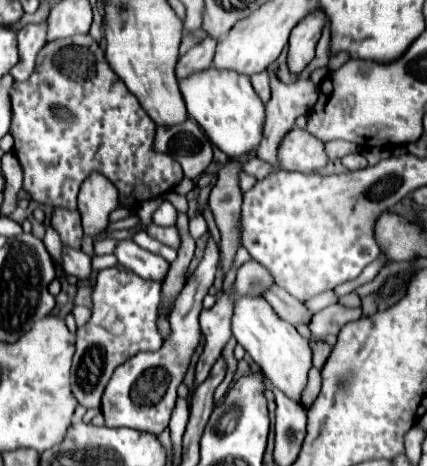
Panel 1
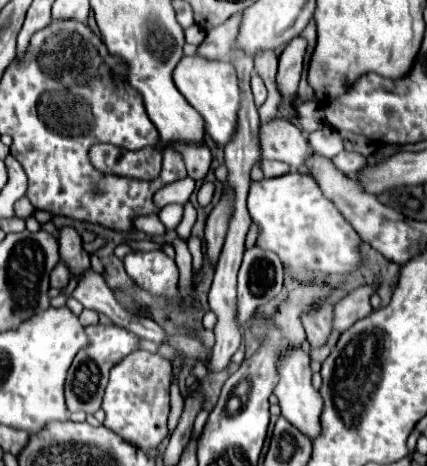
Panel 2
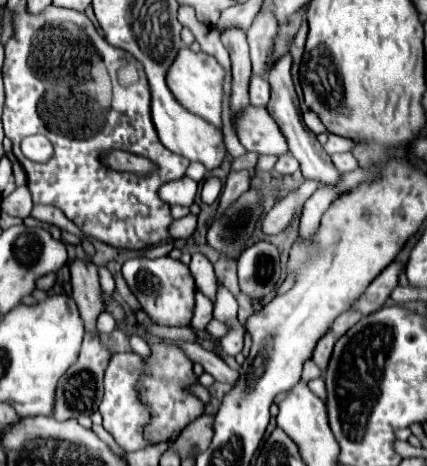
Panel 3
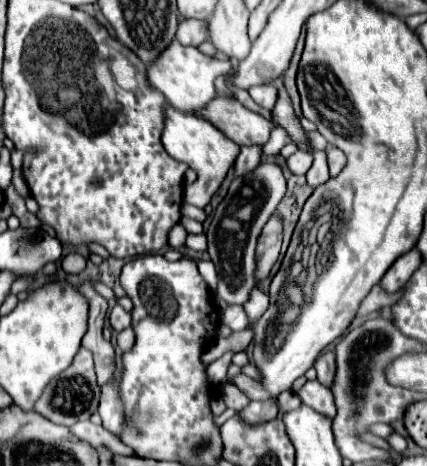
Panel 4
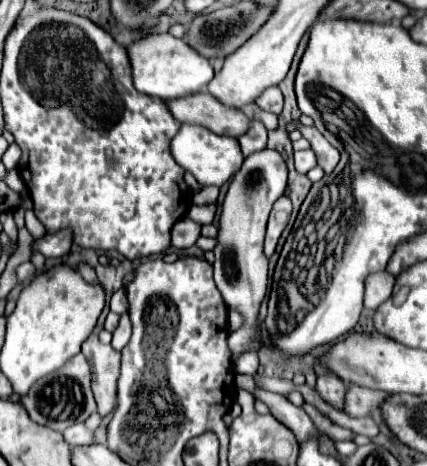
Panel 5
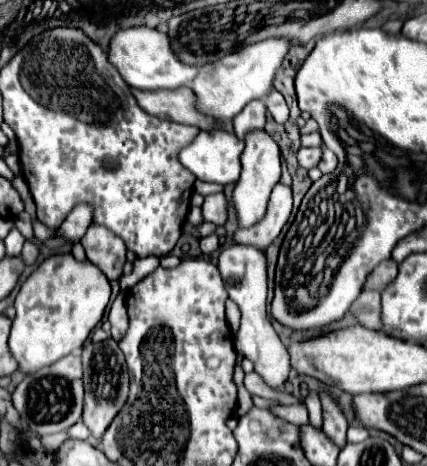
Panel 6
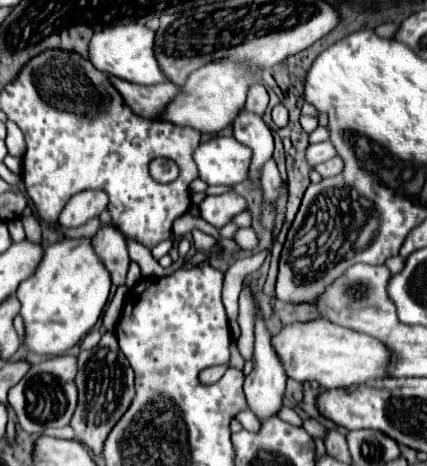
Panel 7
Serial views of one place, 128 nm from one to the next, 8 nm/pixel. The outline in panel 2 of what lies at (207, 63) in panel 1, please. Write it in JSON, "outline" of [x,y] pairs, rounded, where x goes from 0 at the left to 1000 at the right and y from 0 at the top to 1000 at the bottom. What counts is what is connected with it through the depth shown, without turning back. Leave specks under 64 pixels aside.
{"outline":[[[539,34],[534,47],[496,60],[482,69],[482,86],[464,103],[464,120],[478,120],[487,129],[520,129],[534,120],[543,103],[543,86],[553,86],[553,69],[562,64],[562,34]]]}

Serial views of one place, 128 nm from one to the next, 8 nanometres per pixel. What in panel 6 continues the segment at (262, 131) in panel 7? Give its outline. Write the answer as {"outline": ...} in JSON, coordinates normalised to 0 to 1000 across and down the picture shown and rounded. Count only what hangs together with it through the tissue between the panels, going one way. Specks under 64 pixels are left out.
{"outline":[[[623,279],[618,283],[581,283],[571,305],[576,305],[576,318],[567,326],[567,373],[562,373],[562,386],[553,391],[543,429],[548,429],[553,455],[557,455],[562,485],[581,489],[618,464],[628,421],[632,421],[642,395],[656,386],[656,318]]]}

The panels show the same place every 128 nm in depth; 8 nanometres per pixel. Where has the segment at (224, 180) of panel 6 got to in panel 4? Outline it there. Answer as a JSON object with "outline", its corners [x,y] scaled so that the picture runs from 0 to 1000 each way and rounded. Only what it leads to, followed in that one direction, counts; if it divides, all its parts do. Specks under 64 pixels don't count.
{"outline":[[[403,227],[389,232],[389,275],[379,288],[379,309],[403,339],[412,339],[417,348],[436,348],[464,373],[464,386],[431,408],[431,433],[454,438],[464,446],[478,446],[492,433],[492,425],[515,403],[520,386],[529,382],[534,365],[543,361],[562,326],[562,313],[539,296],[529,296],[487,258],[464,249],[440,249],[422,236],[407,236]]]}

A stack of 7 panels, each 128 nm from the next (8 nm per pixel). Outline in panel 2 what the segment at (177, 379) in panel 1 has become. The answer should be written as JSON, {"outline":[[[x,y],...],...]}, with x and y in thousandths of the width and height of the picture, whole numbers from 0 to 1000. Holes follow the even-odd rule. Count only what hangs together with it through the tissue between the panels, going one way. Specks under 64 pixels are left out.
{"outline":[[[529,403],[515,433],[501,442],[482,472],[482,524],[487,524],[487,558],[506,562],[525,524],[525,506],[534,498],[534,464],[543,464],[543,403]],[[337,751],[300,760],[258,794],[258,820],[239,858],[244,914],[328,966],[365,961],[393,936],[389,906],[398,884],[398,807],[403,785],[379,764]]]}

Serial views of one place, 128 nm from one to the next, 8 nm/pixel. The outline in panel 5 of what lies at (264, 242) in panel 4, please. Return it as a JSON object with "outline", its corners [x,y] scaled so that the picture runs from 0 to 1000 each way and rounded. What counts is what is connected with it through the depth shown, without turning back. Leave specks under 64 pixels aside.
{"outline":[[[656,421],[656,429],[646,429],[637,455],[632,455],[632,472],[628,472],[628,494],[623,494],[623,524],[618,524],[618,545],[637,549],[651,524],[651,511],[660,502],[660,494],[670,489],[674,472],[679,472],[679,455],[684,455],[684,433],[674,429],[674,421]]]}

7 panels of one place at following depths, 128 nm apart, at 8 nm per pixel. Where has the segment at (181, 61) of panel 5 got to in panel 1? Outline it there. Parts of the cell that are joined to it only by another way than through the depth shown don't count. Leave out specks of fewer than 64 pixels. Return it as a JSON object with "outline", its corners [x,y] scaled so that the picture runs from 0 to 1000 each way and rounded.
{"outline":[[[482,146],[478,155],[459,155],[459,163],[436,163],[422,172],[422,197],[431,206],[440,245],[468,266],[468,275],[482,283],[496,309],[506,309],[520,326],[534,335],[557,335],[581,322],[604,318],[614,300],[614,262],[618,262],[618,223],[600,206],[595,189],[585,185],[581,163],[557,163],[557,155],[534,155],[534,150],[511,150],[511,146]]]}

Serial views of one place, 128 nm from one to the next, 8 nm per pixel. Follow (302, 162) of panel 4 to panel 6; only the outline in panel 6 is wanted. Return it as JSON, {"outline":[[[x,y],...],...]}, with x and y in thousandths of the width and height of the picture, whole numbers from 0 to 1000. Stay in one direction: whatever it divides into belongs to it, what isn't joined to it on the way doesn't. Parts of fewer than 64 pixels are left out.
{"outline":[[[703,318],[703,322],[698,322],[698,348],[703,348],[703,356],[712,356],[717,365],[745,356],[749,339],[754,339],[754,318]]]}

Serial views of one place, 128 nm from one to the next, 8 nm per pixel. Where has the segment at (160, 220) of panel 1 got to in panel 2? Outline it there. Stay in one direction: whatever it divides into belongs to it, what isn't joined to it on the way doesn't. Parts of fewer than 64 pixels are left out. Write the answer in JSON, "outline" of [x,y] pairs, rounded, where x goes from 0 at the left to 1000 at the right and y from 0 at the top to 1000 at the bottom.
{"outline":[[[393,438],[393,442],[384,442],[379,451],[375,451],[375,472],[384,476],[384,485],[393,489],[393,494],[407,494],[417,481],[422,481],[422,472],[426,472],[426,459],[431,459],[431,446],[422,442],[422,438]]]}

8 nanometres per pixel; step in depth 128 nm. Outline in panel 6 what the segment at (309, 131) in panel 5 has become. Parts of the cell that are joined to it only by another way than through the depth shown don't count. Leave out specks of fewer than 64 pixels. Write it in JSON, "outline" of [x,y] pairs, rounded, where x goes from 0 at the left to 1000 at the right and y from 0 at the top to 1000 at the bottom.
{"outline":[[[759,313],[759,335],[754,335],[745,361],[754,365],[754,373],[773,373],[787,361],[787,330],[778,322],[768,322],[763,313]]]}

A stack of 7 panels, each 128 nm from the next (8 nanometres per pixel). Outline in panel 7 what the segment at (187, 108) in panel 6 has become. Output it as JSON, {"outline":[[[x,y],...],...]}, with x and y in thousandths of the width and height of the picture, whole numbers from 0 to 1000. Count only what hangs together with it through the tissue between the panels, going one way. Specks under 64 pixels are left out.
{"outline":[[[253,163],[253,172],[281,197],[300,232],[309,232],[309,240],[319,240],[319,249],[333,249],[333,253],[365,253],[370,240],[422,193],[403,176],[375,176],[365,185],[333,185],[333,180],[309,180],[267,163]]]}

